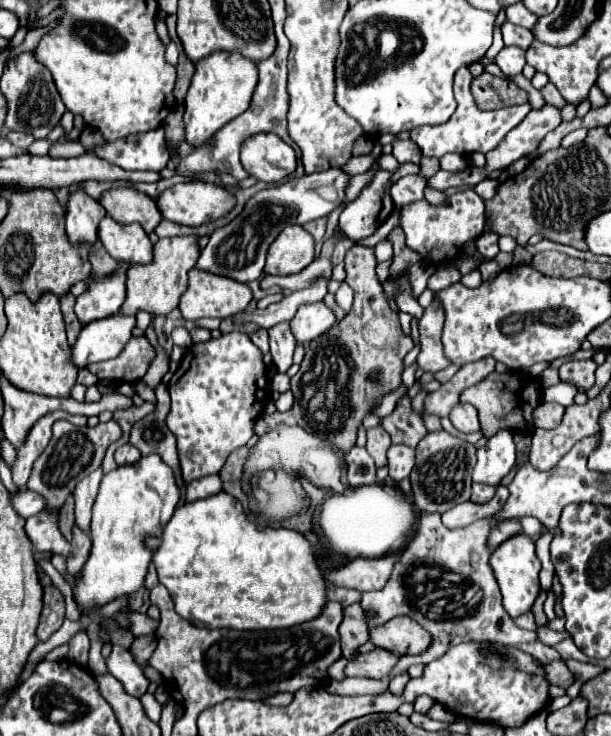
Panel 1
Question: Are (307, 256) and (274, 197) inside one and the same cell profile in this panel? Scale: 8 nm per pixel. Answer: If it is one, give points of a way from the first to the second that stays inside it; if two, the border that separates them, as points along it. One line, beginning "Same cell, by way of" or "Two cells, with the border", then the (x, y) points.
Two cells, with the border (263, 272), (268, 249), (282, 232), (282, 229), (293, 224), (303, 226)

